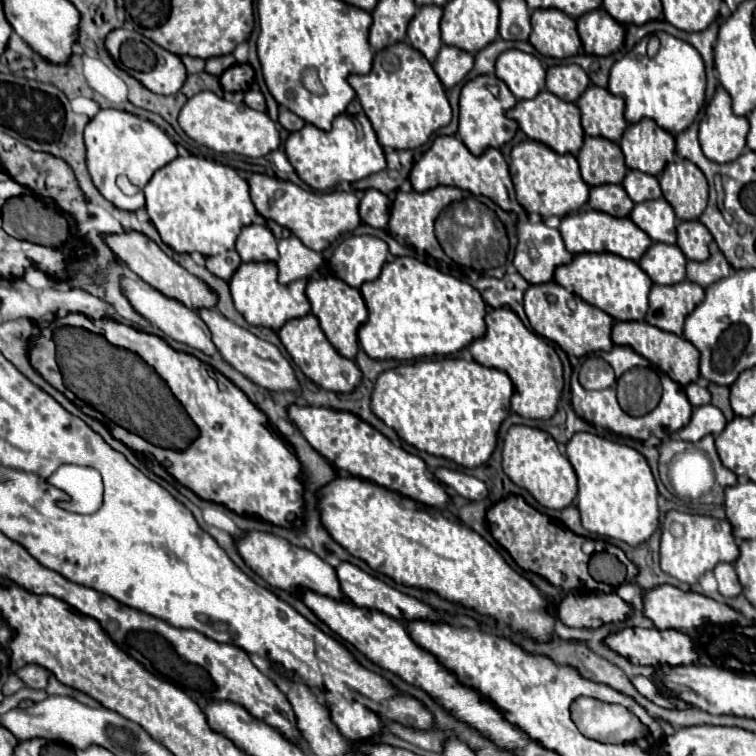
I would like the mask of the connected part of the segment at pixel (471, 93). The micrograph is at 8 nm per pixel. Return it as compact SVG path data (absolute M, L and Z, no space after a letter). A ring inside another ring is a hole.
M478 75L462 87L462 91L460 91L460 129L458 129L458 135L472 155L480 155L488 147L500 147L514 137L518 123L512 117L508 117L508 111L514 105L516 105L516 97L510 93L510 89L500 79L492 79L488 75ZM492 83L496 83L500 87L498 97L494 97L488 91L488 85L492 85Z

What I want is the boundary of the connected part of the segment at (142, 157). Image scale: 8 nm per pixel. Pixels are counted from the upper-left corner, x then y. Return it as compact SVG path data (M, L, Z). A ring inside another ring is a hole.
M100 109L98 115L94 115L84 129L84 143L88 171L92 175L96 189L100 189L100 193L116 207L126 211L136 211L144 207L142 187L150 181L154 171L168 165L178 155L174 141L158 125L120 109ZM122 173L128 175L130 183L140 189L136 195L128 197L116 185L116 177Z

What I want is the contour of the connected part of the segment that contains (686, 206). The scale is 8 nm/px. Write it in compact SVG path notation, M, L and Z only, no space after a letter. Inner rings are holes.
M678 159L660 173L664 199L674 207L682 221L698 219L708 203L708 181L704 173L688 159Z

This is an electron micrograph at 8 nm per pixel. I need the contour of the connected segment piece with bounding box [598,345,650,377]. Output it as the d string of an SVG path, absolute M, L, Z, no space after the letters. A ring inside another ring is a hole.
M616 345L612 351L608 353L598 353L602 359L606 359L612 367L614 373L620 377L624 371L632 369L632 367L648 367L650 361L640 357L632 347L624 347L624 345Z

